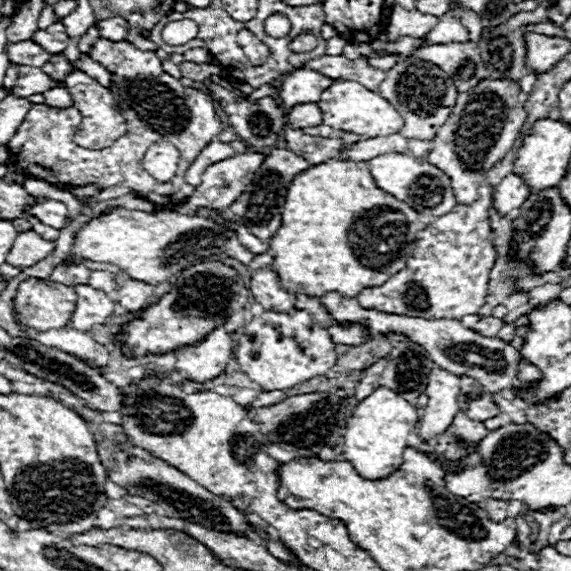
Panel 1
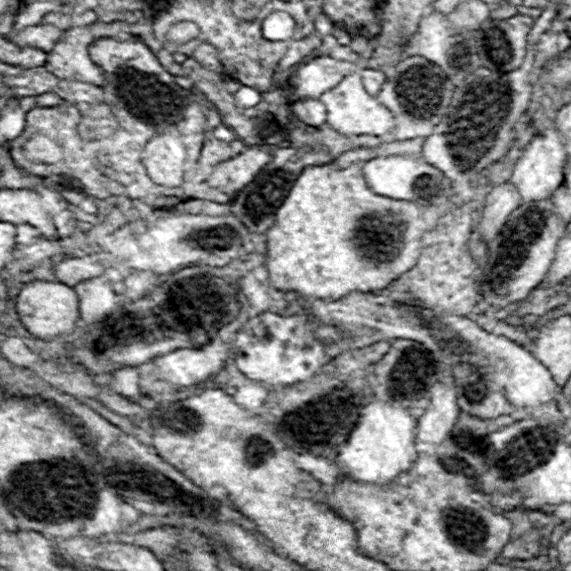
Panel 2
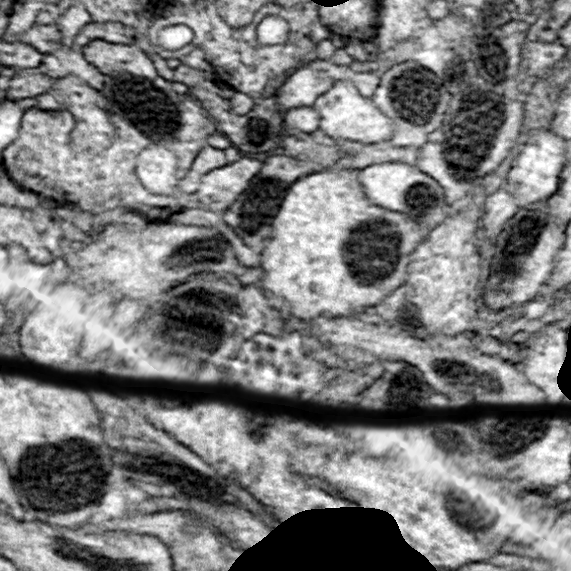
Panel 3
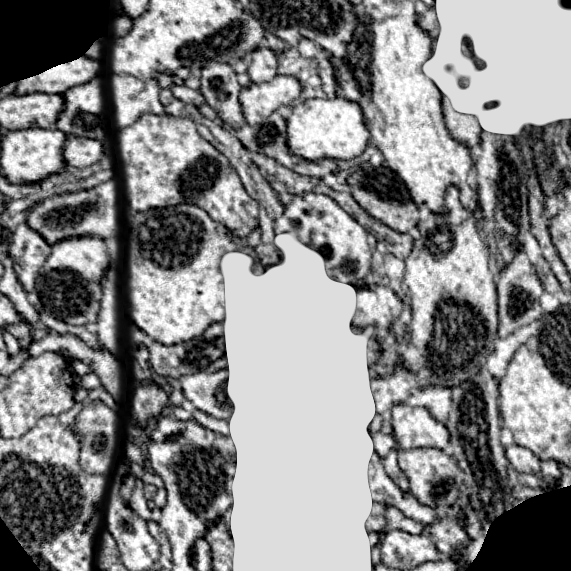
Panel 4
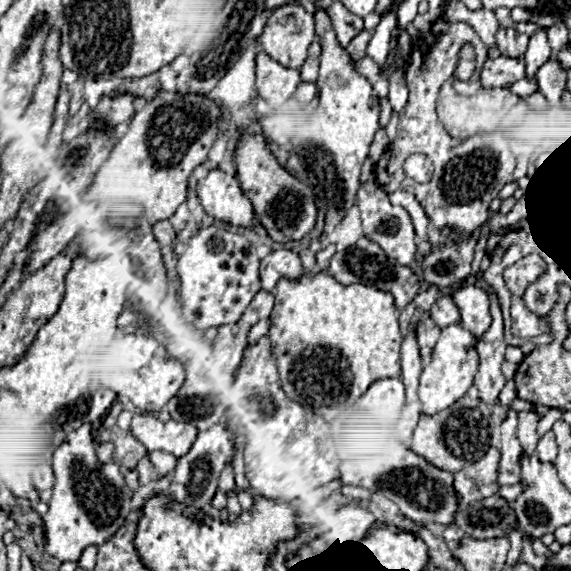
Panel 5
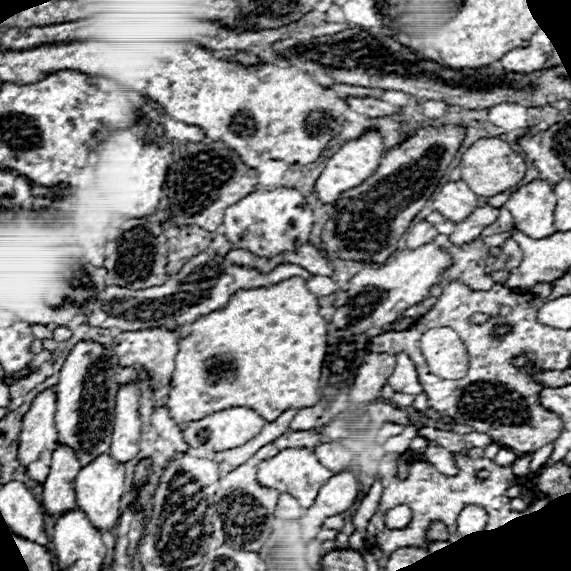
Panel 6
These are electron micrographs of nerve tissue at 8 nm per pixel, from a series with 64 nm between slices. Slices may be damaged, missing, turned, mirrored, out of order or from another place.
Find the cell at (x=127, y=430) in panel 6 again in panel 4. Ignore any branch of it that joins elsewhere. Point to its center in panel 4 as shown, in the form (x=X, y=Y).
(x=81, y=151)

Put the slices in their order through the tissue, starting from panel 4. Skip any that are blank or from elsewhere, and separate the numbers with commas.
4, 5, 1, 3, 2, 6

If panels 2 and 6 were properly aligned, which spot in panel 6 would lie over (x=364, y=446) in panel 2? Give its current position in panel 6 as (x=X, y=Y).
(x=149, y=170)

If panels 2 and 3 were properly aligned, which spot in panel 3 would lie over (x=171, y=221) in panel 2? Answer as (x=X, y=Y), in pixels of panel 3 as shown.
(x=165, y=234)

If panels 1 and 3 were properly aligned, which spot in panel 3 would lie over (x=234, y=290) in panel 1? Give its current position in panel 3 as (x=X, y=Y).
(x=228, y=308)

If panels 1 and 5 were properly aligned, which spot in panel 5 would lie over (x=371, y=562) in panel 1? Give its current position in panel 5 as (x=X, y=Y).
(x=6, y=349)

